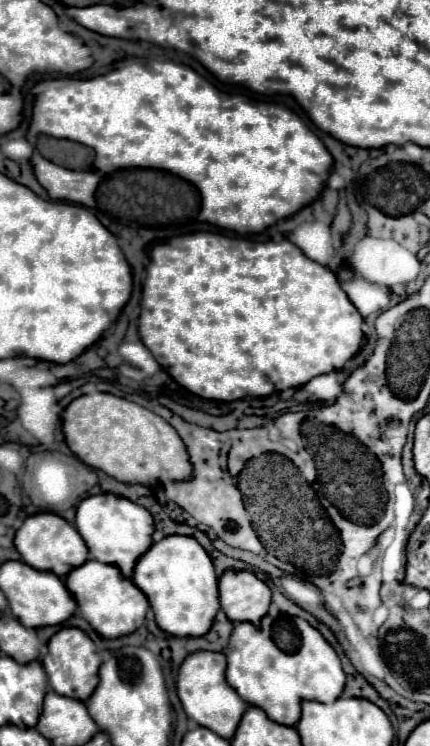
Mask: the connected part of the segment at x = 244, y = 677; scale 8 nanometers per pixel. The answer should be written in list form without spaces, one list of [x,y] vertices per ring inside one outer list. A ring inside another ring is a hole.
[[[265,616],[261,626],[251,622],[237,622],[227,648],[227,680],[233,690],[247,702],[257,704],[277,724],[295,726],[303,700],[333,702],[341,696],[345,686],[345,672],[337,652],[329,646],[323,634],[303,618]],[[301,640],[301,646],[297,644]],[[279,642],[289,642],[287,648]]]

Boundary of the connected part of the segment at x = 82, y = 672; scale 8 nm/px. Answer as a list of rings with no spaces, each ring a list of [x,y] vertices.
[[[61,628],[49,640],[49,654],[43,658],[43,668],[49,678],[49,686],[61,696],[77,696],[77,700],[87,700],[97,686],[97,670],[101,666],[101,656],[93,640],[79,628]]]

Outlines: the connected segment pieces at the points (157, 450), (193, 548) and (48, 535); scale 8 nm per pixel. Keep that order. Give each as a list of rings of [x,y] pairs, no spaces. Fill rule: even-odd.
[[[85,394],[63,412],[63,436],[75,456],[87,466],[99,468],[119,482],[151,484],[163,474],[169,480],[189,480],[191,464],[185,444],[161,416],[113,394]]]
[[[165,536],[137,560],[133,582],[149,596],[157,626],[173,636],[203,636],[219,610],[217,574],[205,548],[191,536]]]
[[[41,512],[25,518],[23,526],[15,534],[15,548],[21,554],[21,560],[37,570],[47,570],[57,576],[69,574],[73,568],[81,566],[89,558],[89,550],[81,538],[81,534],[75,530],[73,524],[63,520],[57,514]]]

